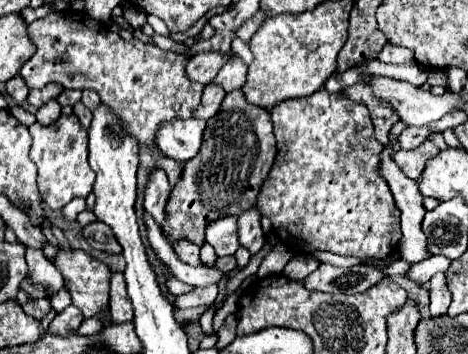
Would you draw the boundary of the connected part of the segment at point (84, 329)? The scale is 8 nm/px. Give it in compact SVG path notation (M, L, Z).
M98 315L90 319L85 319L76 331L76 334L90 336L98 334L106 325L101 321L102 316Z

